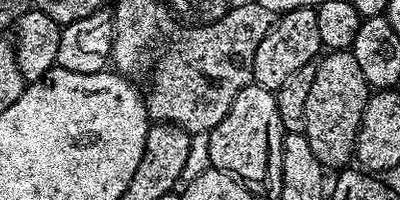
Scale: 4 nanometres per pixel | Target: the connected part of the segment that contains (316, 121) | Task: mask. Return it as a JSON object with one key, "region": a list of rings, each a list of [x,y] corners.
{"region":[[[351,49],[325,53],[316,62],[314,84],[310,84],[310,96],[306,99],[304,133],[308,136],[310,148],[314,148],[314,156],[318,156],[326,168],[344,168],[353,159],[356,134],[369,97],[369,84]]]}

